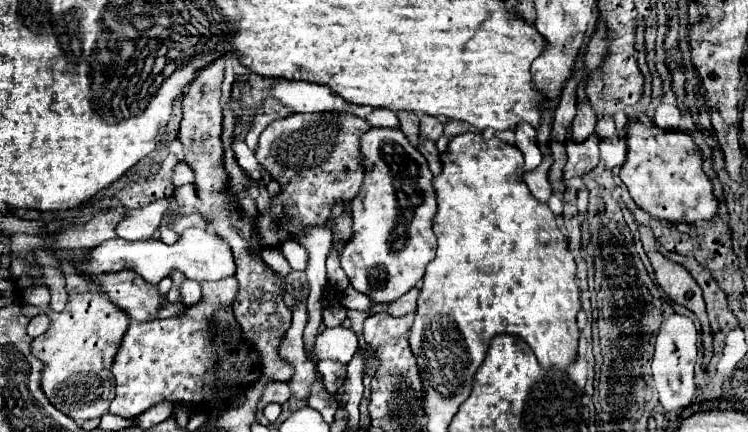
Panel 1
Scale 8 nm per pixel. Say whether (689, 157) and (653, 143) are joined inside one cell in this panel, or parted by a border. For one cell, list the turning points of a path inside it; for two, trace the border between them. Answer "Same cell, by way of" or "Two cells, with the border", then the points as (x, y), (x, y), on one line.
Same cell, by way of (682, 169), (664, 154)

